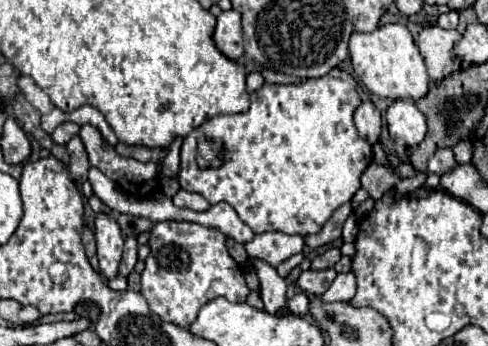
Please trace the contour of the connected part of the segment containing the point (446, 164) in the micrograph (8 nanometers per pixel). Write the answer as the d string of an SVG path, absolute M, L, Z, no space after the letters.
M438 149L434 153L434 157L430 159L430 171L434 171L436 175L450 171L450 167L454 167L454 165L456 165L456 161L454 161L452 149Z

